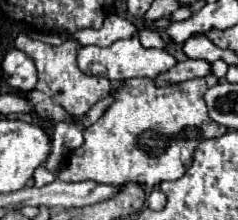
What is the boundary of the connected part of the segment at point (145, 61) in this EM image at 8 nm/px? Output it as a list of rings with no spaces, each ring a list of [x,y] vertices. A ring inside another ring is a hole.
[[[130,37],[130,39],[120,39],[120,41],[116,41],[108,47],[96,47],[96,45],[78,47],[78,67],[82,71],[86,71],[88,65],[92,65],[92,63],[104,65],[110,77],[124,81],[124,79],[130,79],[130,77],[150,77],[150,79],[154,79],[158,73],[176,65],[176,59],[162,49],[144,49],[140,45],[138,37]]]

